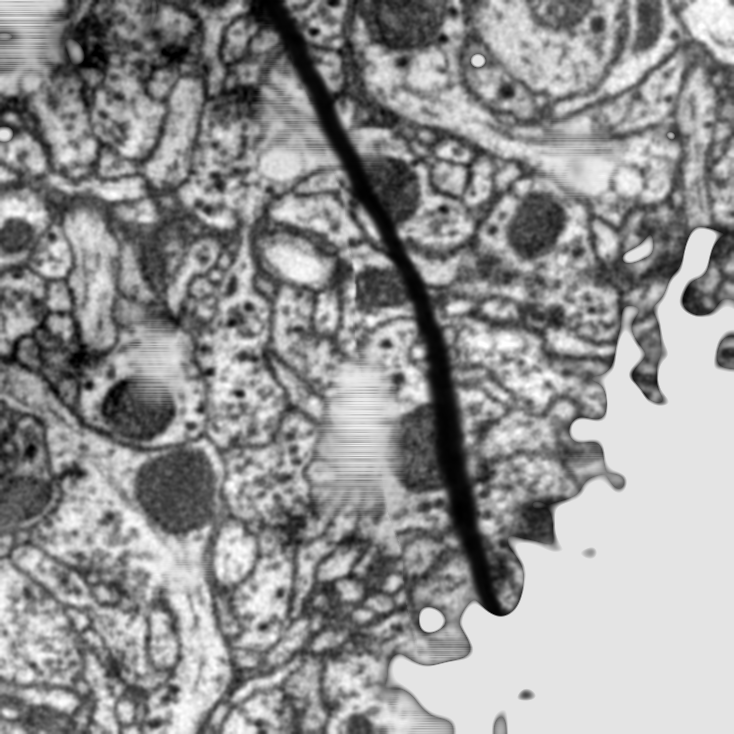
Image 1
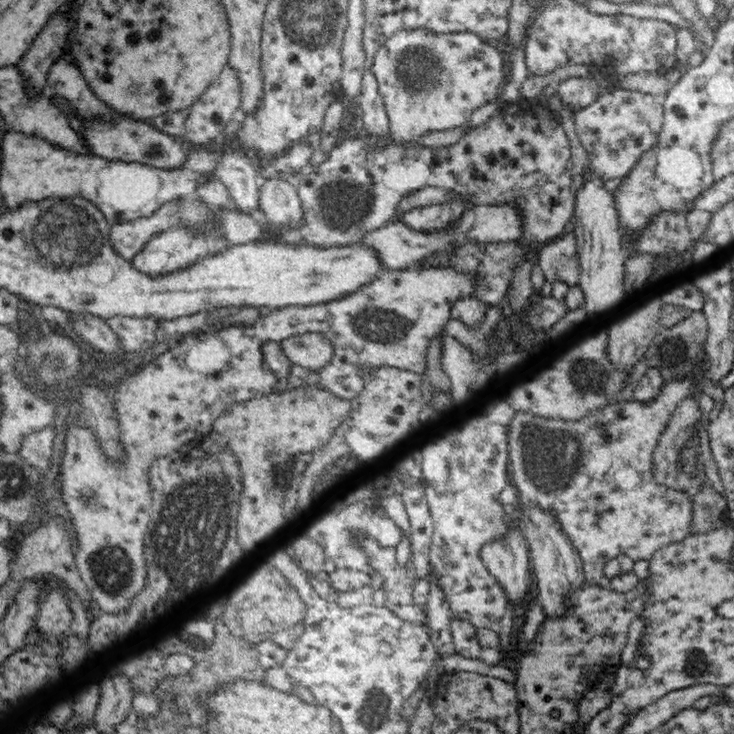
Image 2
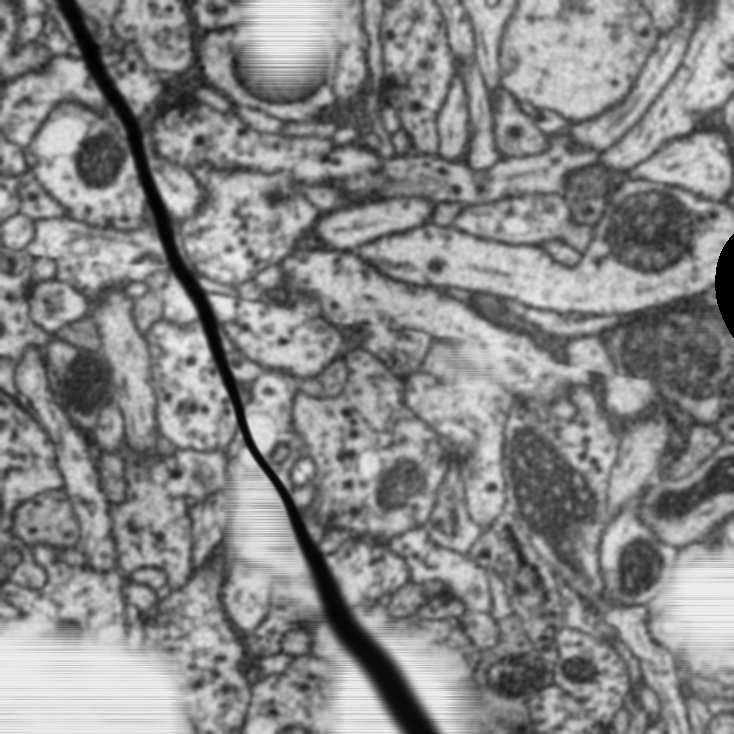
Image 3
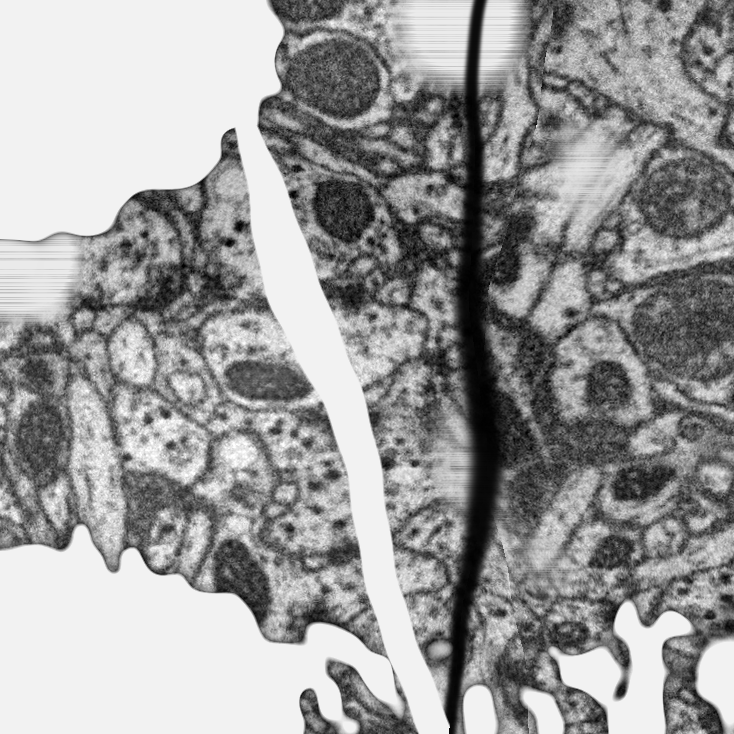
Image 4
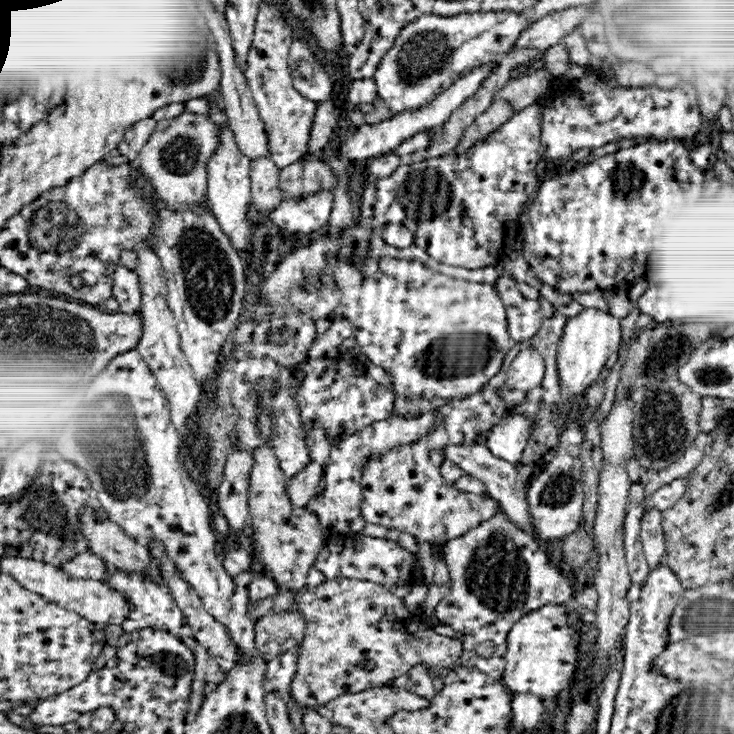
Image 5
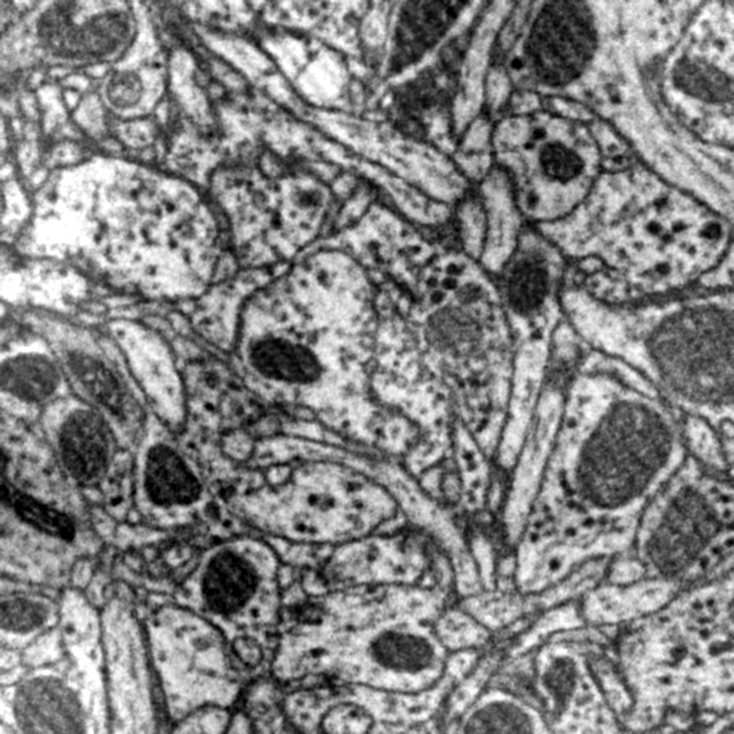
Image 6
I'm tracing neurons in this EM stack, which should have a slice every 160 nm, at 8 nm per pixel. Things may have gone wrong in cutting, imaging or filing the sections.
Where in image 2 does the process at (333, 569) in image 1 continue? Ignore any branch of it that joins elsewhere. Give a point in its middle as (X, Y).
(334, 533)

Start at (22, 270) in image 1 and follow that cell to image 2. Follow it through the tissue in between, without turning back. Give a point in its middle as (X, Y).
(714, 281)

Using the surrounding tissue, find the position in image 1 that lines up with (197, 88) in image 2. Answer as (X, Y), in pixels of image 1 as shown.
(526, 75)

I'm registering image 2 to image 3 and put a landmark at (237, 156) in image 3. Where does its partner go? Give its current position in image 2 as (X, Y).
(474, 165)

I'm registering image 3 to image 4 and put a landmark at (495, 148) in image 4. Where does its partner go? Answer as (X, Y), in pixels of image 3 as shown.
(478, 138)

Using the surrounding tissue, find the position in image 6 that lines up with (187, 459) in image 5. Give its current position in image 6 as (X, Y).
(546, 459)

